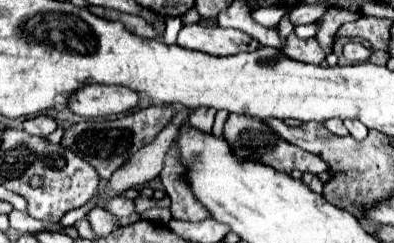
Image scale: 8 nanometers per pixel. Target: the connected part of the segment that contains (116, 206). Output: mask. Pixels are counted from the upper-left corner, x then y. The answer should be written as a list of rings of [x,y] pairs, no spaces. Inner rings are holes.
[[[113,197],[113,201],[105,201],[105,209],[113,213],[115,217],[127,217],[135,211],[133,199],[123,199],[123,197]]]

